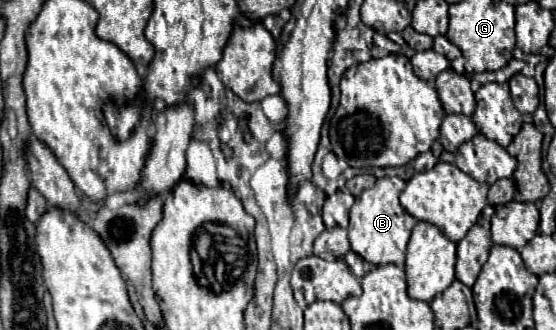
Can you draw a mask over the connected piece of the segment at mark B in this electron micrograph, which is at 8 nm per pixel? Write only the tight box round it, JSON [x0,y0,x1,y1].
[350,176,416,266]

